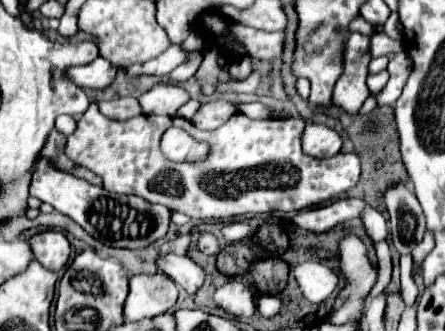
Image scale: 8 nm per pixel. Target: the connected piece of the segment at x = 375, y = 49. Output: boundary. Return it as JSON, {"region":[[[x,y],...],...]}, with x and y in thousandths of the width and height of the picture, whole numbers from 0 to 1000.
{"region":[[[845,100],[831,118],[831,166],[849,172],[849,166],[872,166],[872,160],[903,160],[903,124],[899,118],[876,118],[867,100]]]}

